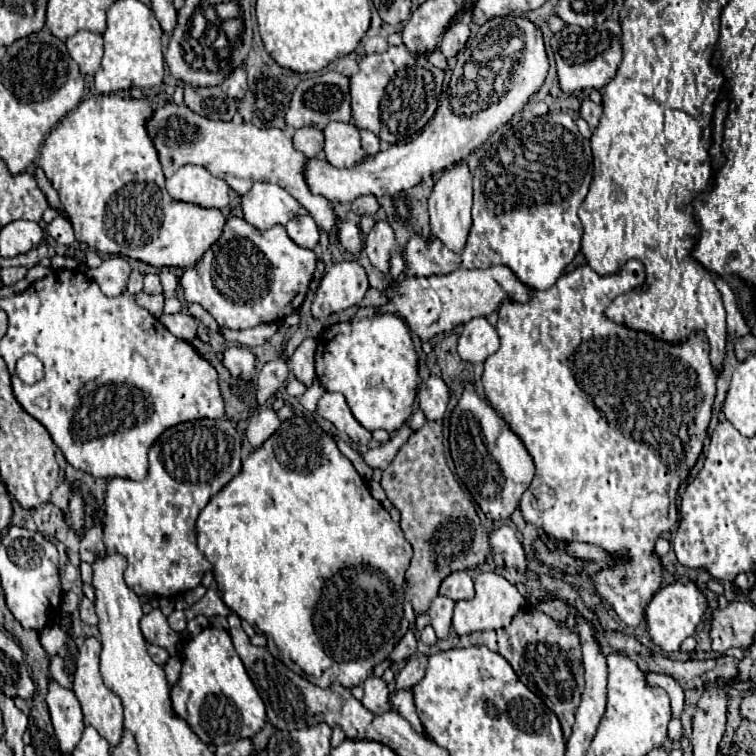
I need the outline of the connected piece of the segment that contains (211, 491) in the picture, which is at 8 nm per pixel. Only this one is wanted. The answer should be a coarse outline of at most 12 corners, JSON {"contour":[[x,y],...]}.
{"contour":[[229,419],[179,423],[105,491],[137,595],[195,589],[195,521],[241,469]]}

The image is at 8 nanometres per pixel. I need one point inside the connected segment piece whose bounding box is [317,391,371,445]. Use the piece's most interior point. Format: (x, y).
(332, 406)

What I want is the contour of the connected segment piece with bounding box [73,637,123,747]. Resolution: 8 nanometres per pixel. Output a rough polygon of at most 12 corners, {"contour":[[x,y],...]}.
{"contour":[[99,639],[79,647],[73,693],[85,725],[115,747],[119,697],[101,679]]}

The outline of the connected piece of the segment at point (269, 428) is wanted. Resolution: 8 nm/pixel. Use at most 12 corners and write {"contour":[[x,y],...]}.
{"contour":[[267,407],[259,409],[247,425],[253,447],[267,441],[281,421]]}

